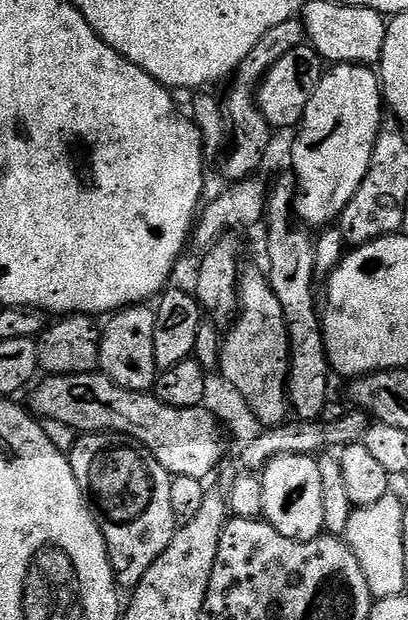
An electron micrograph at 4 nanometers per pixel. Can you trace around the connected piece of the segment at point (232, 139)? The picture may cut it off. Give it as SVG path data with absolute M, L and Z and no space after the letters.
M291 16L285 19L277 27L273 27L264 37L257 42L257 47L245 55L245 59L239 64L239 68L233 74L233 80L230 82L231 90L227 93L227 101L222 102L223 118L225 119L225 131L227 132L227 143L221 154L223 161L223 173L235 183L242 182L248 175L254 174L255 169L263 161L263 156L267 153L267 148L271 145L271 136L273 130L265 115L259 109L257 100L257 90L262 83L263 77L289 51L293 51L298 45L304 44L305 34L303 31L303 22L298 16Z

